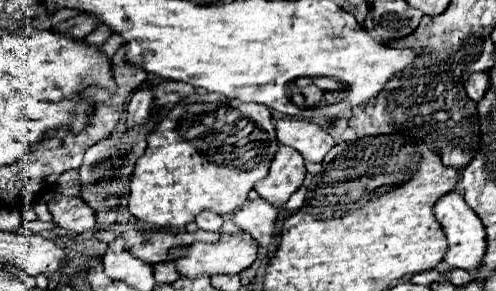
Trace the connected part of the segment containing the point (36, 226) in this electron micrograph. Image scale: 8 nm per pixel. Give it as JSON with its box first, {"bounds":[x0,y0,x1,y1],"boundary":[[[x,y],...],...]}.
{"bounds":[22,219,56,233],"boundary":[[[22,219],[22,226],[31,233],[38,233],[44,230],[50,230],[56,227],[53,221],[42,222],[39,220],[26,221]]]}

